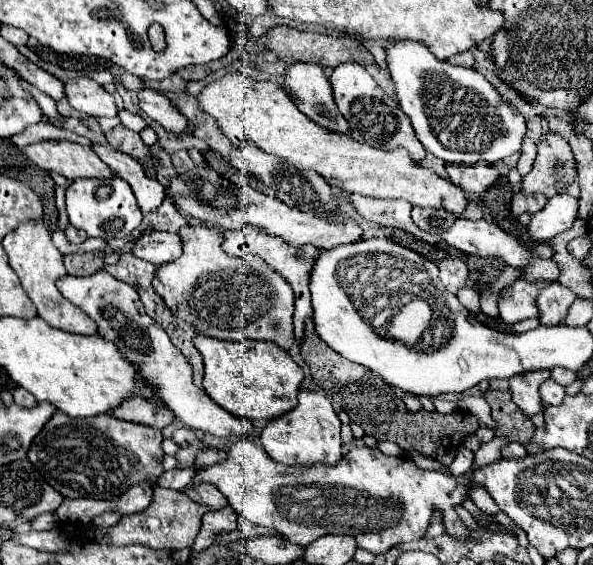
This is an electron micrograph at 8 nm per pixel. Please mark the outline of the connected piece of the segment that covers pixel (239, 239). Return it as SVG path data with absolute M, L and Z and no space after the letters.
M245 225L237 231L221 231L223 235L223 251L229 255L237 255L237 257L245 257L245 255L255 255L261 257L273 271L277 271L281 277L287 279L287 283L293 287L295 291L295 315L293 315L293 325L295 325L295 339L297 343L303 343L305 337L305 319L309 317L309 313L313 313L311 309L311 297L309 297L309 279L311 279L311 271L315 265L315 259L321 255L321 249L313 247L313 245L291 245L281 237L273 237L253 225Z

